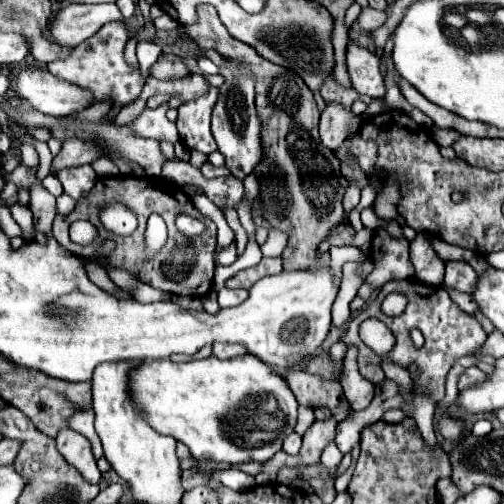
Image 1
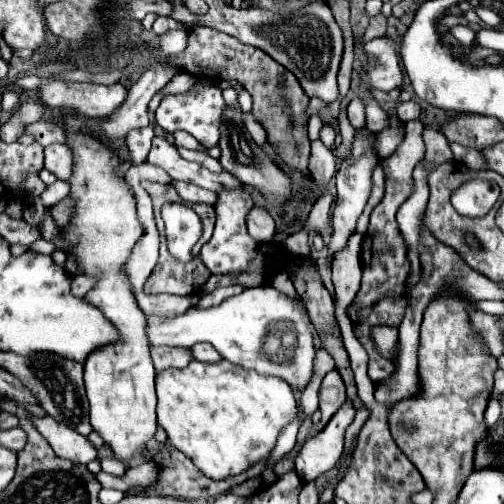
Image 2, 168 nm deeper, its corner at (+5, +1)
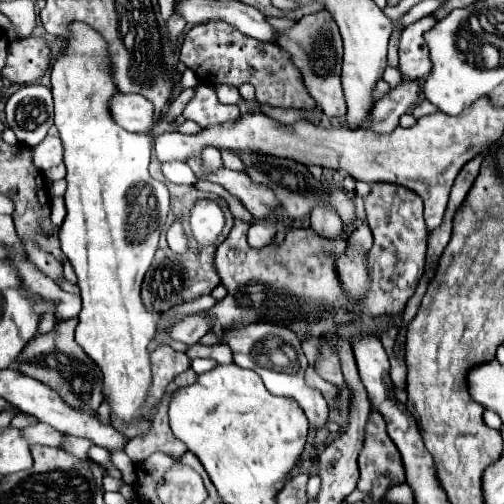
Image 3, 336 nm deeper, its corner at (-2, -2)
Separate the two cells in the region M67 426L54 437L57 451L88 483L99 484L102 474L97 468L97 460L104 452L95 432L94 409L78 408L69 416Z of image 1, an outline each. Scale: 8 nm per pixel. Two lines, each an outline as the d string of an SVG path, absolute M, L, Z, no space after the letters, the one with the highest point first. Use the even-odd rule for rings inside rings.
M78 408L77 411L69 416L67 426L69 429L73 429L73 431L78 431L89 440L93 456L96 460L104 456L103 446L99 439L99 435L95 432L93 408L85 410Z
M63 428L54 437L57 451L62 458L75 467L88 483L99 484L101 471L97 468L97 460L93 456L89 440L73 429Z

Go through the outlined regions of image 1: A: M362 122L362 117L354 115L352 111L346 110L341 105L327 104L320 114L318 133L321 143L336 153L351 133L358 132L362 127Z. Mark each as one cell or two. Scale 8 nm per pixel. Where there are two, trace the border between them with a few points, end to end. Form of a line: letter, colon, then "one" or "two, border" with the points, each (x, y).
A: one

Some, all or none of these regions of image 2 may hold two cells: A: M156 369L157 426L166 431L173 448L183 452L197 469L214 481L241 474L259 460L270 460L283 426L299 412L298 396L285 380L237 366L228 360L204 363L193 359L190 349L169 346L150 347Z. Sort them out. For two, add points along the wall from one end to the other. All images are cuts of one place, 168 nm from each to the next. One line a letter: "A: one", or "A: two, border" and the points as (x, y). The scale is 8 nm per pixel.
A: two, border (192, 358), (184, 367), (167, 367), (157, 372)

